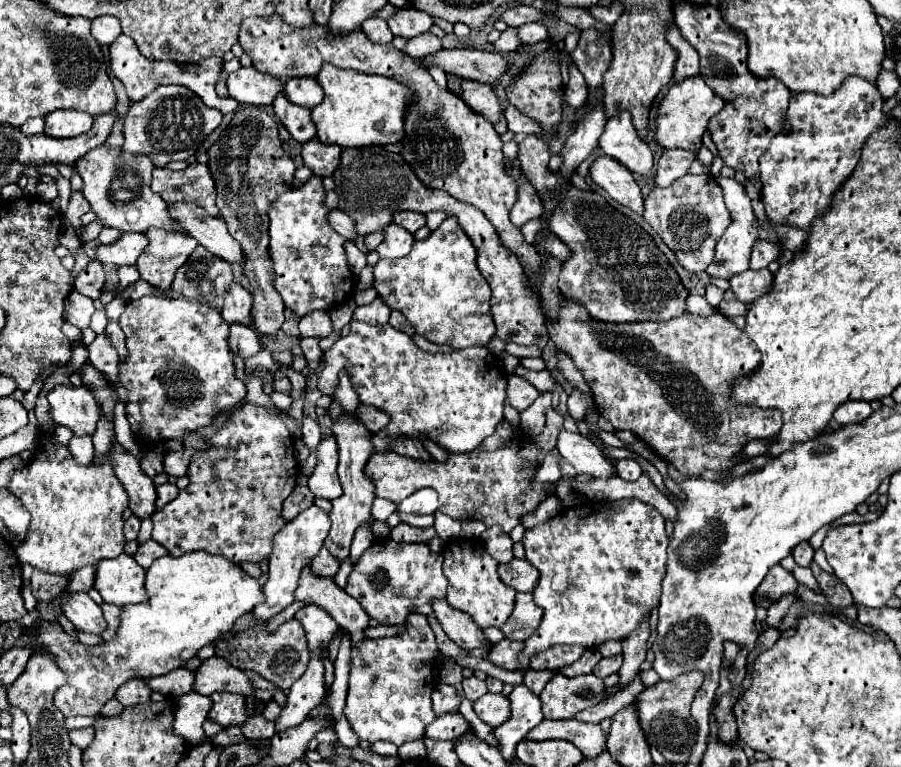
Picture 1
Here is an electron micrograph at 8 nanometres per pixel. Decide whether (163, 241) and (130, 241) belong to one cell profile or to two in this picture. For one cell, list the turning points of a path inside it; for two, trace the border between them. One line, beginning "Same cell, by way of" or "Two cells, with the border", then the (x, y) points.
Two cells, with the border (135, 265), (137, 263), (137, 260), (142, 256), (142, 253), (145, 251), (145, 248), (148, 248), (149, 245), (148, 236), (145, 236), (145, 233)

